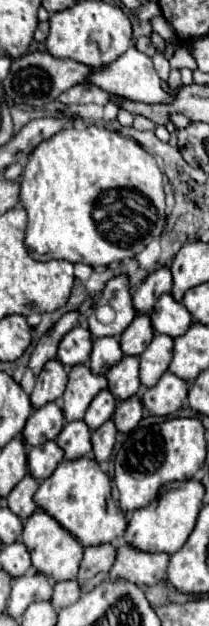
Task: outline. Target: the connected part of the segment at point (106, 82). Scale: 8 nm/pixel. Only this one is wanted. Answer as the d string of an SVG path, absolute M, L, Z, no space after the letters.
M134 46L126 50L126 54L122 54L118 60L114 60L112 64L106 64L106 66L100 66L100 68L92 68L88 74L86 74L86 80L88 84L94 84L110 94L116 94L116 96L122 96L122 98L128 98L128 100L134 100L134 102L144 102L144 104L172 104L174 102L174 94L170 94L164 86L162 86L162 80L160 76L156 74L154 66L152 66L152 60L138 52Z

